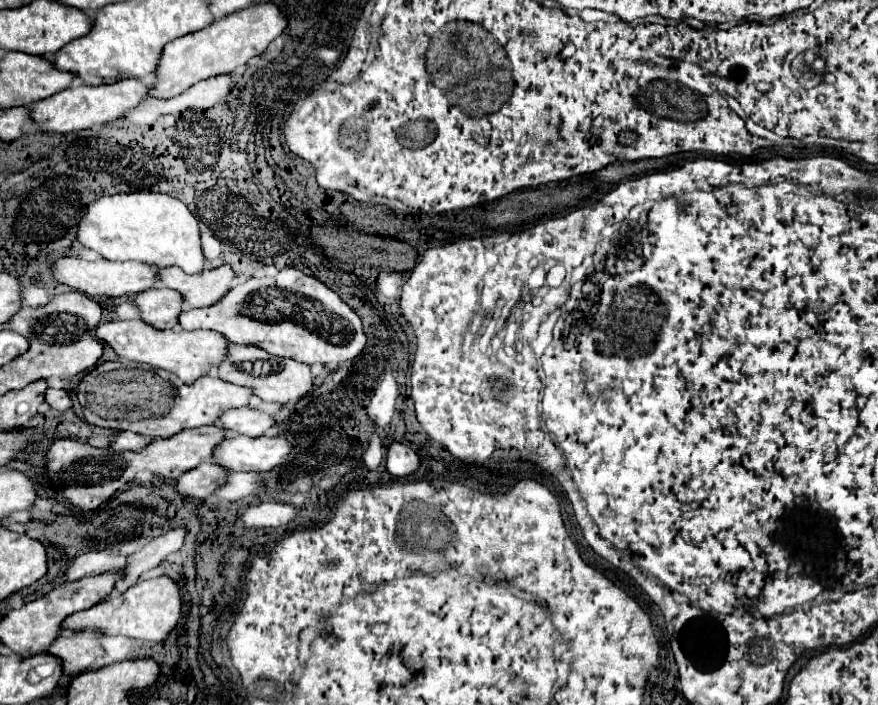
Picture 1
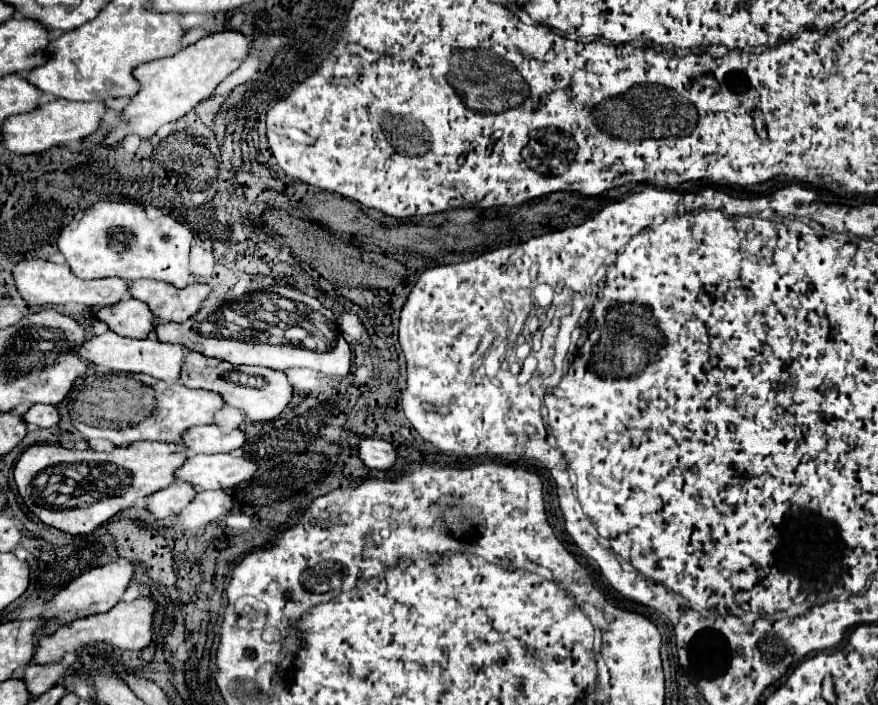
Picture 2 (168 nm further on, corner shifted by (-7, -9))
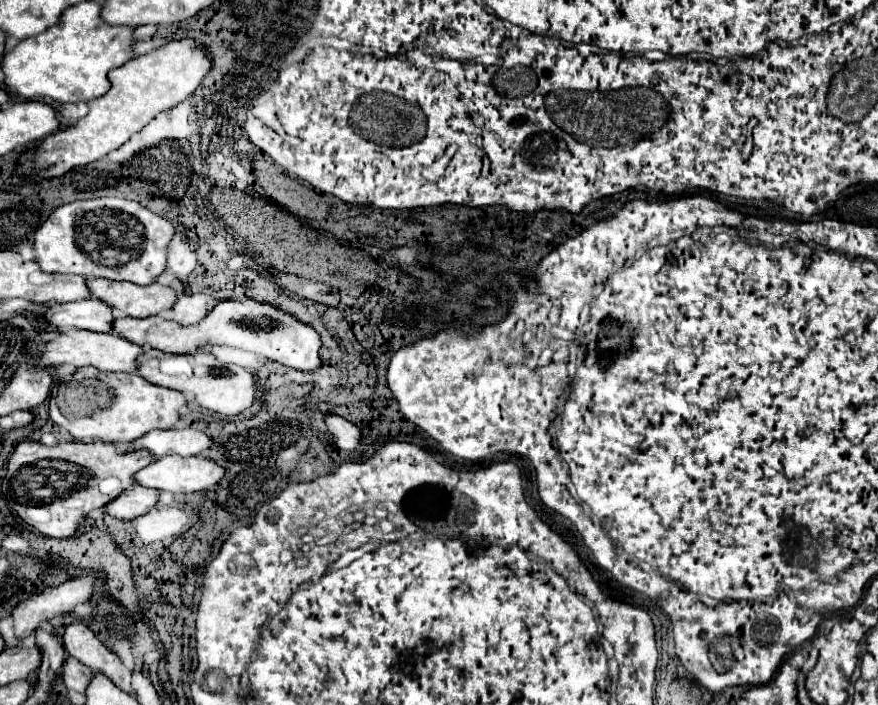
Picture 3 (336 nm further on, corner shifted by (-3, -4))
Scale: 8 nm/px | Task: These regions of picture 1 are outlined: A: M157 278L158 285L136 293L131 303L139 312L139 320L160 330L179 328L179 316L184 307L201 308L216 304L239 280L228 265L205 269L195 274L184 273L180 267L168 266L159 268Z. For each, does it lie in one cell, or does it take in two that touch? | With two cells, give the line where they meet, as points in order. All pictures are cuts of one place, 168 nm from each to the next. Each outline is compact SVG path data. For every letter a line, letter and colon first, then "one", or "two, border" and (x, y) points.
A: two, border (158, 285), (163, 285), (176, 291), (181, 297), (184, 306)

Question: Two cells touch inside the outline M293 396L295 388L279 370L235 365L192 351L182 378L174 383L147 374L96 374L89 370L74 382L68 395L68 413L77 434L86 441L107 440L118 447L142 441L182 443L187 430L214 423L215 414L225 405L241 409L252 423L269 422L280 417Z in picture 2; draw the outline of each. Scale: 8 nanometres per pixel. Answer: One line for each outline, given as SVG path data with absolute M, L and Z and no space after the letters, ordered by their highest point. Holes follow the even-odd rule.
M192 351L187 356L182 378L178 382L187 388L218 392L226 405L241 409L252 423L269 422L280 417L295 396L295 388L287 380L287 376L279 370L261 366L235 365L197 351Z
M95 370L74 382L68 399L68 413L79 436L86 441L107 440L118 447L142 441L182 443L187 430L214 423L215 414L226 405L218 392L163 382L147 374L96 374Z

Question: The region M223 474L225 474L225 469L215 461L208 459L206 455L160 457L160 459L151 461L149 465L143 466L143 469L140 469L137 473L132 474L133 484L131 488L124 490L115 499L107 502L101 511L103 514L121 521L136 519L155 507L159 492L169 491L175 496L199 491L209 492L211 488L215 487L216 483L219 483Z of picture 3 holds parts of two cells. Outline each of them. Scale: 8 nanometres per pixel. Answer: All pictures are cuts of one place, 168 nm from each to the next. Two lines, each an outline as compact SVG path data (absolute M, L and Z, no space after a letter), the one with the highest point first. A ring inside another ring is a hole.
M206 455L180 457L180 456L165 456L151 461L149 465L143 466L143 469L132 474L134 484L141 487L158 490L158 492L168 492L175 496L208 491L215 487L216 483L222 479L225 474L225 469L220 467L215 461L208 459Z
M133 483L131 488L107 502L101 511L121 521L136 519L155 507L158 494L158 490L144 488Z

